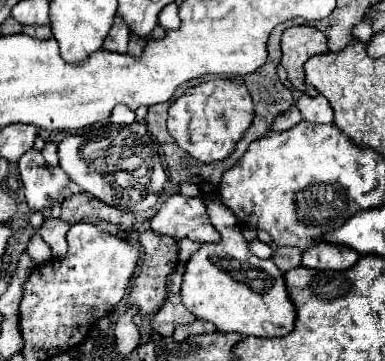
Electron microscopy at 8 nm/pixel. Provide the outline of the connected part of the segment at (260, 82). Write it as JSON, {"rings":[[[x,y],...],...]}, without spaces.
{"rings":[[[295,18],[295,20],[283,22],[281,26],[277,26],[277,28],[273,30],[271,38],[269,38],[269,44],[267,44],[267,48],[269,48],[269,58],[267,58],[267,62],[265,62],[257,72],[253,72],[253,74],[249,74],[249,76],[243,76],[243,82],[247,84],[249,92],[251,92],[251,98],[253,98],[253,102],[255,102],[255,120],[253,120],[253,124],[249,126],[249,130],[245,132],[245,138],[239,142],[239,150],[237,150],[237,152],[241,152],[241,154],[245,152],[247,144],[251,144],[251,142],[257,140],[257,138],[261,138],[261,136],[269,130],[271,122],[273,122],[281,112],[289,110],[289,106],[293,104],[291,90],[289,90],[287,86],[283,86],[283,82],[281,82],[279,76],[277,76],[277,64],[279,64],[279,60],[281,60],[281,56],[279,56],[279,50],[281,50],[281,48],[279,48],[279,44],[281,44],[281,34],[283,34],[283,30],[287,30],[287,28],[291,28],[291,26],[297,26],[297,24],[305,24],[305,18]]]}

